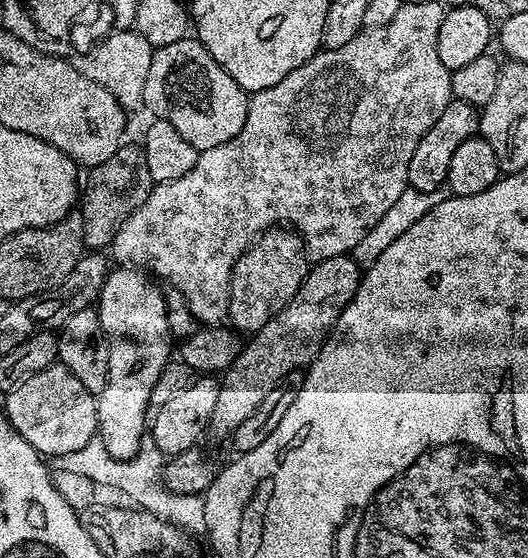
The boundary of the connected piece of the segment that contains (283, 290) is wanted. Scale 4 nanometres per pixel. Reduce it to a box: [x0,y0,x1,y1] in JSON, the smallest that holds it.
[229,227,308,335]

